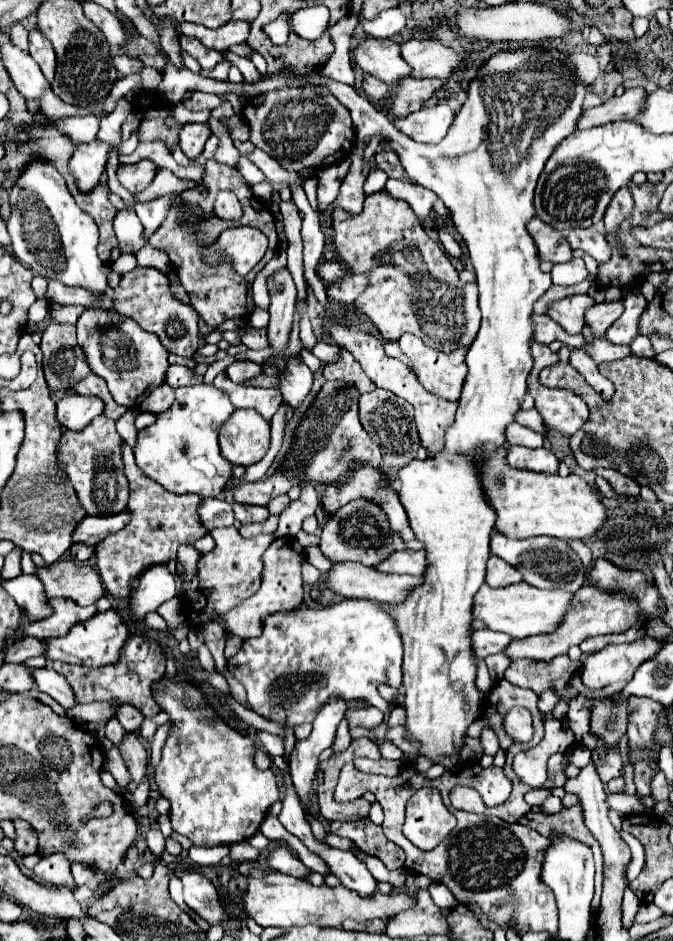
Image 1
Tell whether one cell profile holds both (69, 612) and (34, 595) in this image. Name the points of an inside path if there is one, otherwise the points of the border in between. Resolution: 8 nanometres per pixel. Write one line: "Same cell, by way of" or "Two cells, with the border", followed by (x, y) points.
Two cells, with the border (21, 610), (25, 611), (30, 621), (43, 620), (43, 618), (49, 617), (52, 614), (51, 606), (48, 605), (49, 598)

